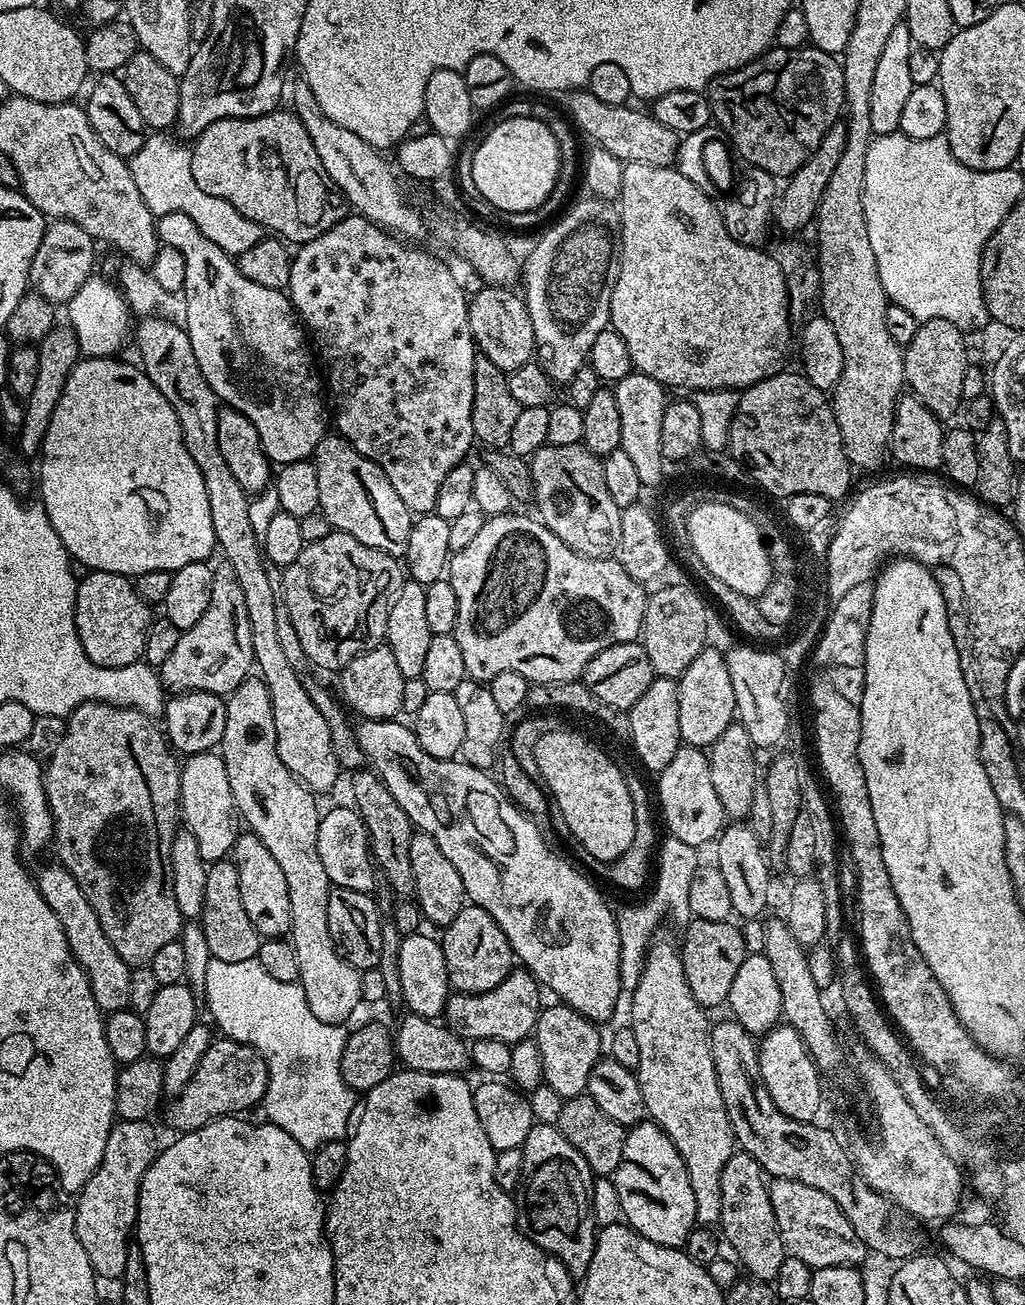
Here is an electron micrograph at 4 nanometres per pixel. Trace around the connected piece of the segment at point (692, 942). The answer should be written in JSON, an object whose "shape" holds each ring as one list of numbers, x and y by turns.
{"shape":[[728,920,687,921,688,929,684,932,684,941,679,941,678,951,682,958,682,966,686,970,686,982,690,986,690,994,705,1010,713,1010,721,1004,727,1005,730,986,738,974,738,966,742,966,744,957,749,955,743,942,741,929]]}

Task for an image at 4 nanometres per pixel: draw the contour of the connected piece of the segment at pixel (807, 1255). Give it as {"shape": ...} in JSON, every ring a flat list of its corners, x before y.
{"shape":[[778,1179,769,1183,768,1193,787,1255,802,1258,802,1262,814,1270,826,1266,863,1265,864,1255,869,1255,870,1250,862,1238,854,1234,854,1226,850,1226,846,1214,842,1214,838,1202,834,1202,830,1194,822,1194,822,1190,814,1190,814,1186,806,1186,803,1182]]}

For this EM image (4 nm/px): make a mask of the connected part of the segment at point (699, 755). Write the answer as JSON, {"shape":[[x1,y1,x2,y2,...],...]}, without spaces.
{"shape":[[681,746,678,751,674,754,674,758,670,758,670,766,666,766,659,774,658,779,660,780,656,784,654,784,654,792,656,795,656,792,658,795,660,795,660,808,658,804,658,812,660,815,660,812,662,815,664,815,664,824,666,827,668,827,667,835,669,837,672,837,674,839,680,839,685,844,688,844,690,847,700,850,703,849,703,844,711,845,713,841,719,837,720,833,724,831,726,827,726,817,724,815,724,811,722,810,722,802,718,802,718,790,714,790,714,781,710,779,710,762,708,761,708,754,707,751,703,748,690,748,687,746]]}

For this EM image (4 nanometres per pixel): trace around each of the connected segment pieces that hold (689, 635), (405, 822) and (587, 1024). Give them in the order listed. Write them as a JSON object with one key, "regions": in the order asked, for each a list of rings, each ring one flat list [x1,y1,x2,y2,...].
{"regions":[[[668,584,648,597,639,643,644,645,656,676,679,678,709,643,708,608,704,605,705,597,697,592,684,584]],[[357,770,351,773,352,800,357,814,364,819,368,831,368,842,372,845,372,859,376,862,383,883,397,897,408,898,415,893,414,869,410,866,410,842,414,835,412,819,394,802,394,794,384,785,384,780,371,770]],[[552,1002,549,1006,541,1007,540,1017,536,1020,534,1041,538,1054,541,1056,541,1066,544,1071,543,1083,550,1086,562,1097,582,1096,588,1091,590,1070,602,1058,602,1040,600,1032,593,1021,587,1020,578,1010,569,1004]]]}

